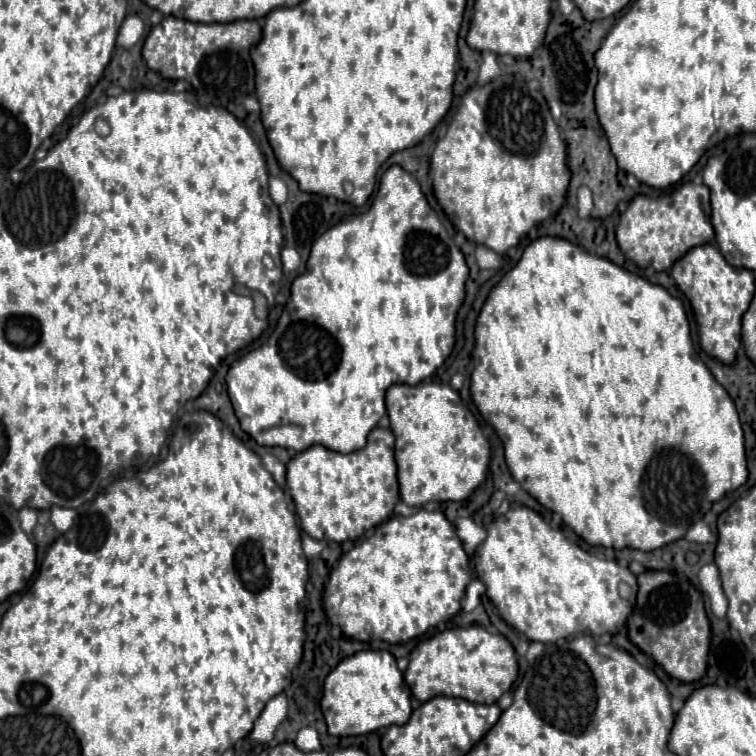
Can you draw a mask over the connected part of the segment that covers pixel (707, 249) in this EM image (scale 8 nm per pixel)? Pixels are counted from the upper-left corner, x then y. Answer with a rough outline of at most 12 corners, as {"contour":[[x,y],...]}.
{"contour":[[711,242],[671,266],[699,324],[701,348],[733,364],[751,270]]}

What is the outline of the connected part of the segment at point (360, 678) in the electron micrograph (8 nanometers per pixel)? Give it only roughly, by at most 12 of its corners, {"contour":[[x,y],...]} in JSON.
{"contour":[[387,650],[343,658],[325,678],[331,736],[369,734],[411,716]]}

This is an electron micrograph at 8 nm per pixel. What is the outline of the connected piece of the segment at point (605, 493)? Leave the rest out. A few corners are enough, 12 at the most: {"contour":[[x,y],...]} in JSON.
{"contour":[[559,236],[471,398],[583,540],[661,548],[747,480],[683,302]]}

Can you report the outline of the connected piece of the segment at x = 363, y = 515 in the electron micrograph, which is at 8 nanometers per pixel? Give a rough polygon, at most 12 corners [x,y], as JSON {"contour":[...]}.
{"contour":[[395,436],[287,462],[301,528],[357,540],[399,502]]}

